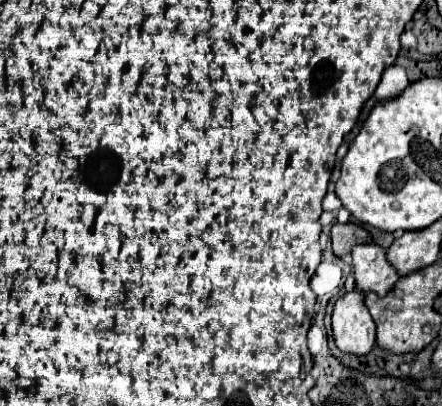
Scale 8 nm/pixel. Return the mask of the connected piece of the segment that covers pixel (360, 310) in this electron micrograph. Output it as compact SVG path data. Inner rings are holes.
M355 289L345 293L333 311L333 339L339 351L363 357L375 345L375 323L363 303L363 295Z

